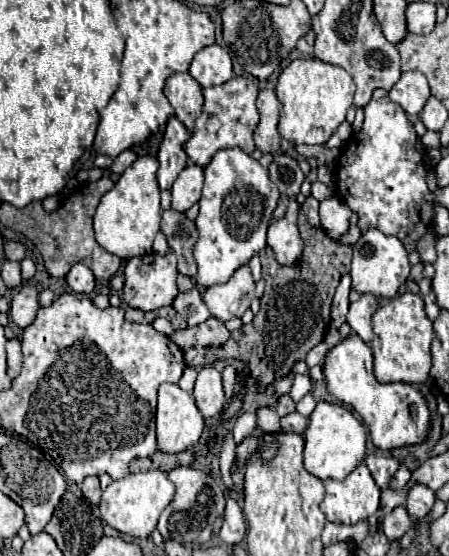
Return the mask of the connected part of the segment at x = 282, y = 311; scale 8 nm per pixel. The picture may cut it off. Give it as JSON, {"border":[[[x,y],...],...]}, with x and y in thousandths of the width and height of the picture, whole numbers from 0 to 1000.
{"border":[[[677,383],[664,387],[664,412],[668,412],[668,426],[677,433],[677,448],[668,459],[668,477],[624,477],[610,462],[606,448],[584,448],[579,451],[579,469],[584,469],[584,498],[592,502],[592,523],[584,531],[584,549],[579,559],[566,567],[566,577],[552,585],[539,585],[535,592],[517,595],[517,606],[494,621],[494,624],[459,624],[459,628],[414,628],[410,631],[410,649],[419,660],[432,664],[450,664],[454,656],[472,656],[486,646],[535,646],[543,653],[552,653],[561,678],[570,678],[588,696],[610,689],[615,682],[641,674],[650,667],[650,656],[668,646],[682,642],[682,635],[704,624],[726,599],[726,588],[735,585],[735,545],[744,534],[744,520],[757,505],[762,495],[762,473],[780,473],[780,459],[784,459],[784,444],[780,441],[757,441],[744,437],[744,430],[735,430],[717,412],[690,408],[690,401],[682,397]]]}

